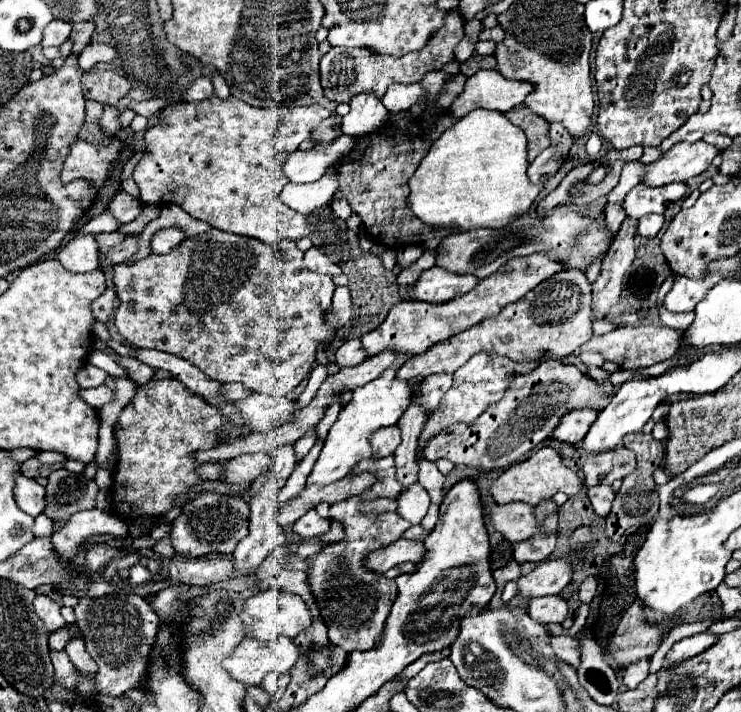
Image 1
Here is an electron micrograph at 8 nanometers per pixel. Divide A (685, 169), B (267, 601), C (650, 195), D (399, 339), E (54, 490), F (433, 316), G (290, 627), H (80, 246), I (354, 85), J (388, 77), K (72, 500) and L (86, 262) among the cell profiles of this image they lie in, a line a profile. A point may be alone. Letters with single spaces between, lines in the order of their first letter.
A
B G
C
D F
E K
H L
I J

